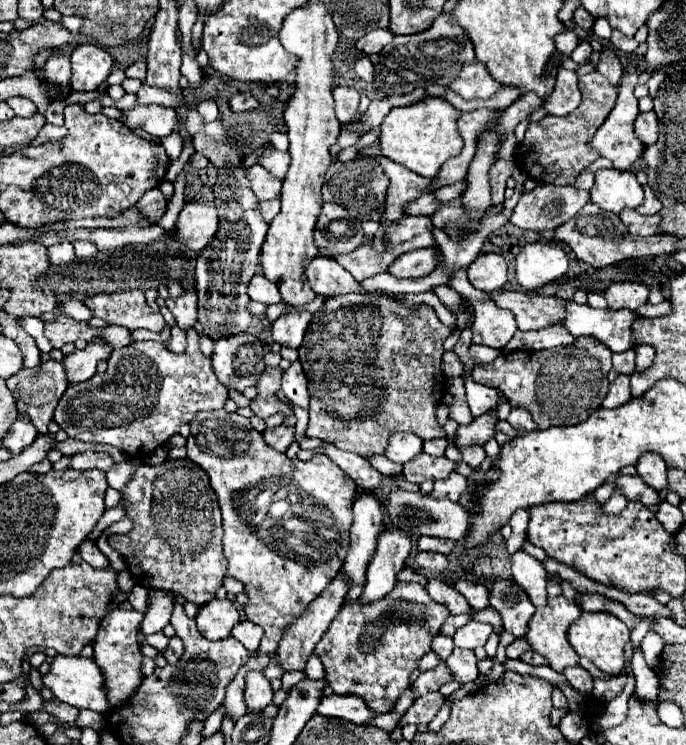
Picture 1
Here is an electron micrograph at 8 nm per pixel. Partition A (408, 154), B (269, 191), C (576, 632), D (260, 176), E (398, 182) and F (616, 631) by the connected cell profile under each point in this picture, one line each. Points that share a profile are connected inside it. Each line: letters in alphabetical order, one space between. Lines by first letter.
A
B D
C F
E

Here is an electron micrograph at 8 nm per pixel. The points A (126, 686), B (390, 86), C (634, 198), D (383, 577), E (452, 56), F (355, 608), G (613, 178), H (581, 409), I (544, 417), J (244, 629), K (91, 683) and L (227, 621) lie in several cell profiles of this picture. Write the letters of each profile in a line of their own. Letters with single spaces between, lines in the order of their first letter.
A
B E
C G
D
F
H I
J
K
L

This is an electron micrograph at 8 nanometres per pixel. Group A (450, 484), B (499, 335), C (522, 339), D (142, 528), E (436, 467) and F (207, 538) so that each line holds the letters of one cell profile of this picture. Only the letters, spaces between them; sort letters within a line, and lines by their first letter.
A
B
C
D F
E

